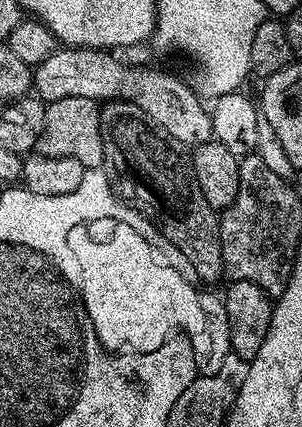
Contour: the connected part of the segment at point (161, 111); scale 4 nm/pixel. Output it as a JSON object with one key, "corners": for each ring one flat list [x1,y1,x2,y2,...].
{"corners":[[59,48,33,70,33,88,45,102,59,98,91,98,98,102,120,99,139,106,167,134,186,146,204,144,214,137,208,107,197,90,173,74,155,68,127,66,112,53,96,48]]}

